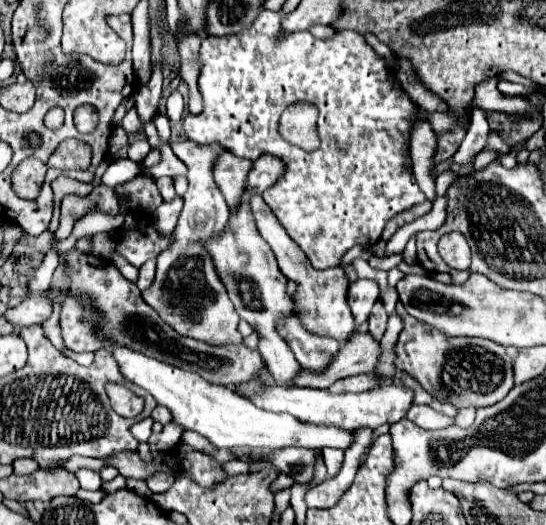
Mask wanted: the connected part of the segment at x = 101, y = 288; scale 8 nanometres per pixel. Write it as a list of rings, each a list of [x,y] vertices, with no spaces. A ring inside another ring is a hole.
[[[70,251],[64,257],[66,271],[70,277],[70,287],[66,289],[68,299],[62,301],[60,311],[60,329],[64,345],[70,351],[98,351],[104,347],[104,341],[116,341],[116,345],[124,345],[144,353],[148,357],[156,357],[168,365],[194,371],[210,383],[218,385],[242,385],[258,375],[264,361],[258,351],[252,351],[244,345],[208,345],[190,337],[178,335],[168,323],[160,319],[160,315],[144,303],[140,289],[122,277],[122,273],[104,257],[84,255],[78,251]],[[90,315],[102,315],[102,329],[96,331],[90,327]]]

